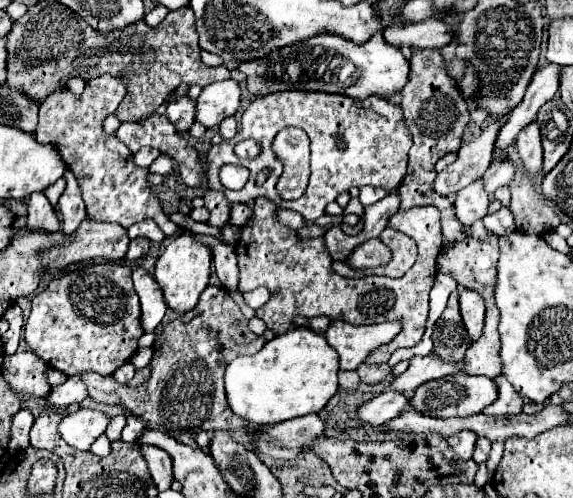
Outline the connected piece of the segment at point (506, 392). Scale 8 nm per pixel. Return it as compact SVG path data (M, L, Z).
M501 372L495 380L497 388L499 388L499 398L493 406L487 406L483 410L483 414L487 416L497 416L497 418L509 418L509 416L515 416L515 414L521 414L521 408L523 408L523 398L521 394L515 392L515 388L511 386L511 382L505 378L505 374Z

